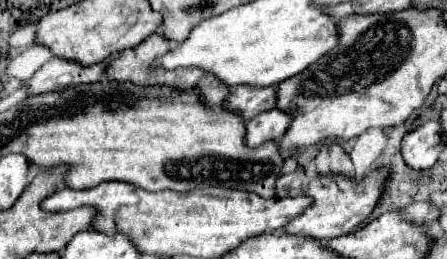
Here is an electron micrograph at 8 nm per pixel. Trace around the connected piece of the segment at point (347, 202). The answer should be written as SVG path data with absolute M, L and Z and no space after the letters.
M296 168L296 172L280 176L276 182L276 196L282 196L282 190L286 190L288 196L310 196L312 198L312 204L284 226L286 234L308 236L308 238L316 238L322 242L348 234L362 220L366 220L370 212L374 210L376 202L380 200L386 176L388 176L386 170L376 170L370 176L366 176L362 182L356 182L346 176L306 174L304 168Z

